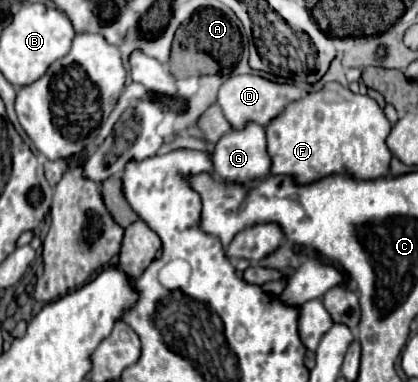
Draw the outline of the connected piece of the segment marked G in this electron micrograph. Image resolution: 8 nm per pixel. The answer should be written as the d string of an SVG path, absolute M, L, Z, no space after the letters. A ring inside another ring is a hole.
M247 122L245 128L241 130L231 130L219 138L213 150L213 170L225 178L225 180L237 180L237 182L247 182L253 178L265 178L269 174L271 158L265 150L265 128L259 126L257 122Z

